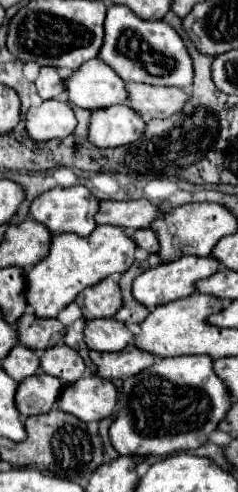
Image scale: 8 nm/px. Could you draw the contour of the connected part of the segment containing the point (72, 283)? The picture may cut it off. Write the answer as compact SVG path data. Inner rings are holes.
M98 225L88 237L54 235L48 257L26 271L28 305L38 317L56 317L86 287L94 287L114 273L126 273L136 261L136 249L134 239L114 225Z

